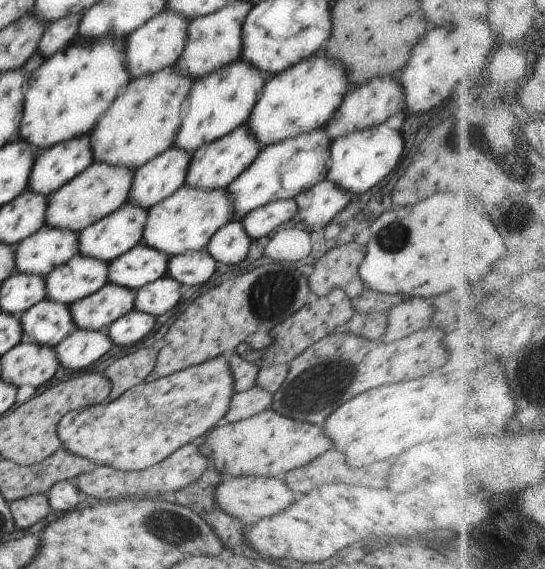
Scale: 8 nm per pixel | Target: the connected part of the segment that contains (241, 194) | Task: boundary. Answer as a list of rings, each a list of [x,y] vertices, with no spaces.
[[[322,128],[263,147],[254,162],[226,188],[233,202],[234,220],[240,220],[251,210],[265,204],[294,199],[301,192],[310,190],[315,184],[326,179],[331,155],[330,145],[331,138]]]

